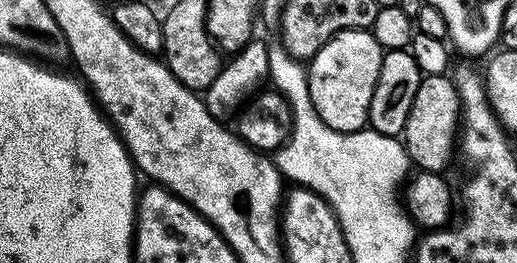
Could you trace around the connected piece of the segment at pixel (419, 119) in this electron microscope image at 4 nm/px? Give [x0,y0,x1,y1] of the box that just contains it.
[402,74,462,173]

